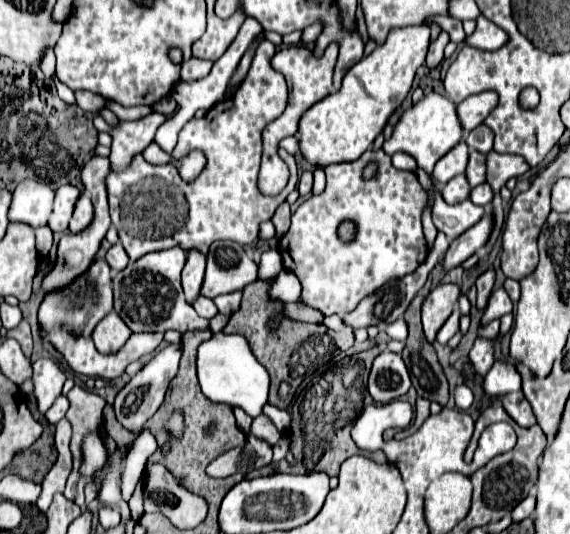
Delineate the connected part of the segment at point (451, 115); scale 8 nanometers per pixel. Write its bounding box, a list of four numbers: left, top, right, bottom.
[384,93,464,175]

